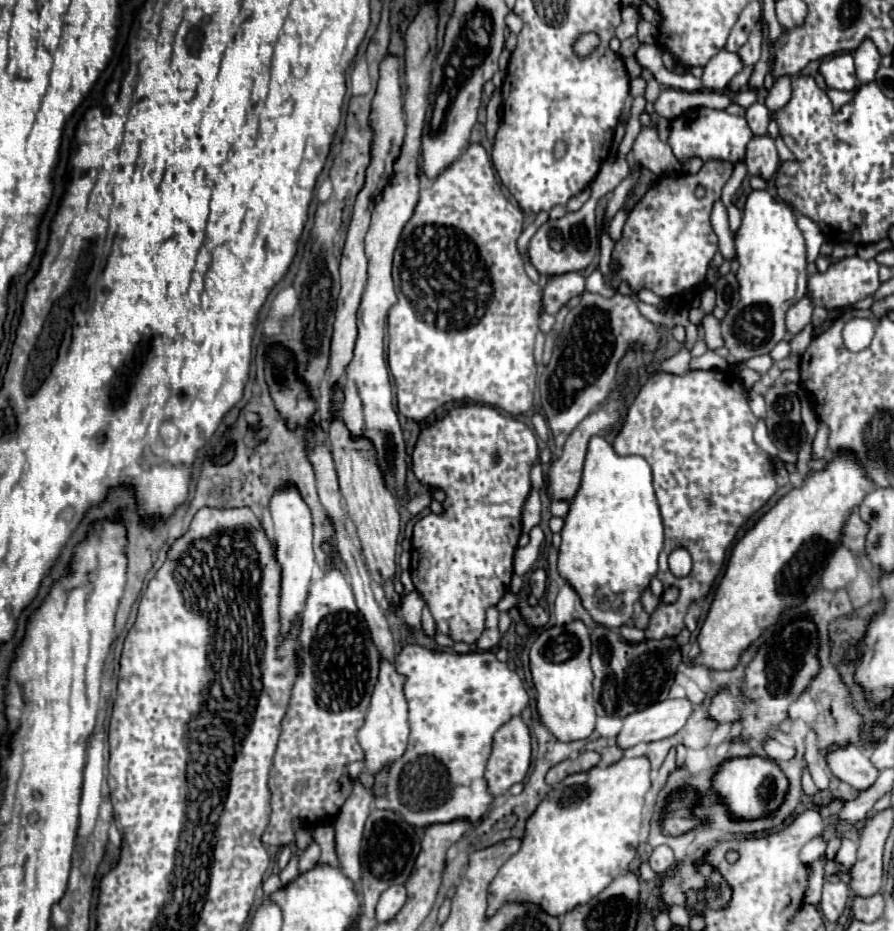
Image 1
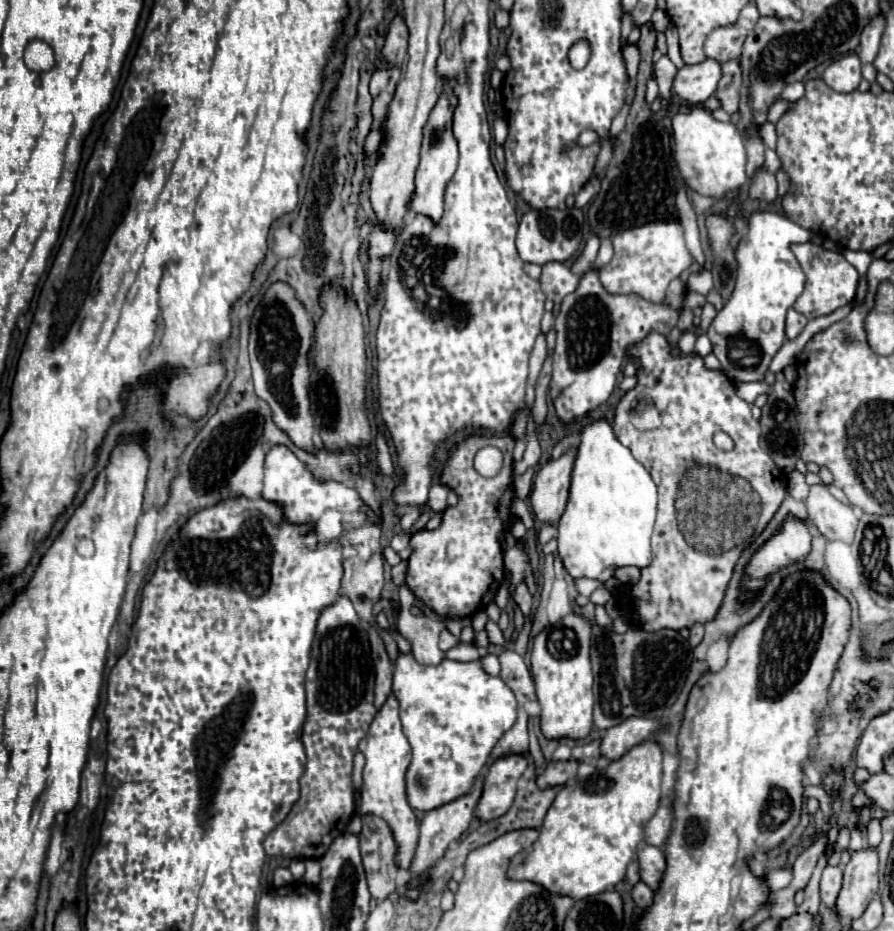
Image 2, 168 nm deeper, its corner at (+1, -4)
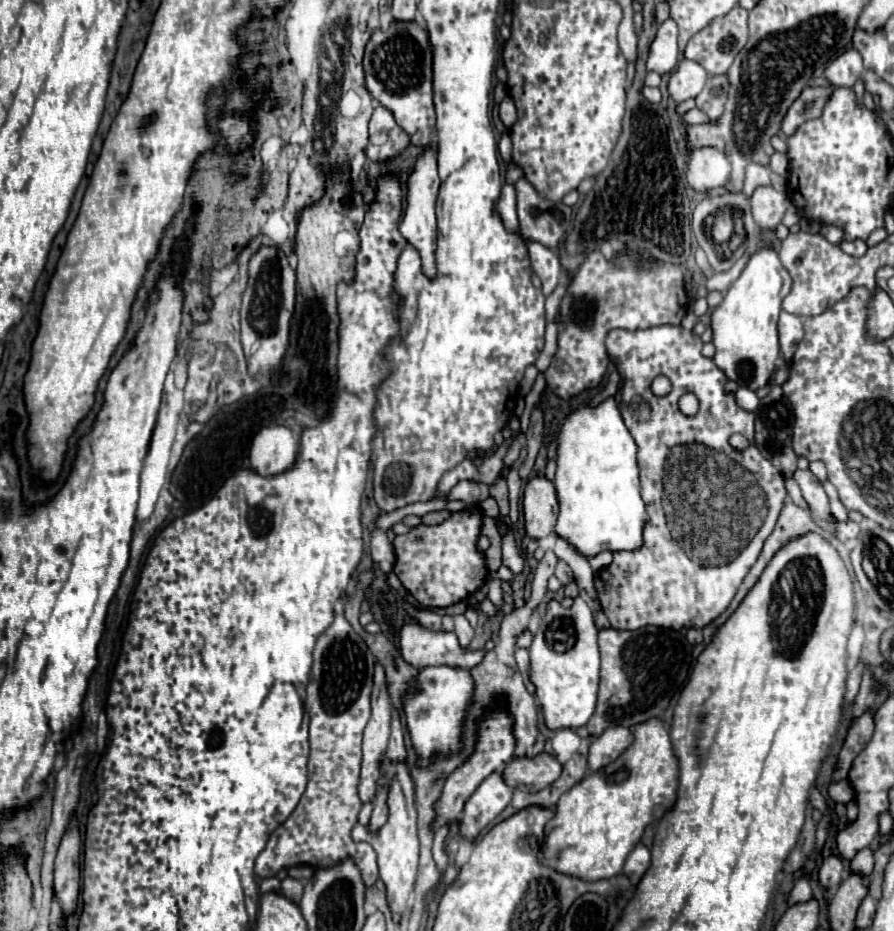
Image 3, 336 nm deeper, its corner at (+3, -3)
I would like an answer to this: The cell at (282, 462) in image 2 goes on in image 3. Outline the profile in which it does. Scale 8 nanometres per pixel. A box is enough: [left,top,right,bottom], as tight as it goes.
[250,426,298,476]

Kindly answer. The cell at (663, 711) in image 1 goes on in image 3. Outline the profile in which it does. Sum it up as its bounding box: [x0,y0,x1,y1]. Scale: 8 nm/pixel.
[588,726,630,772]

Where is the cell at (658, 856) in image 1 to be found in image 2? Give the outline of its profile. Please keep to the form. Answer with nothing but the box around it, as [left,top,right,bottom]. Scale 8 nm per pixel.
[638,845,666,891]

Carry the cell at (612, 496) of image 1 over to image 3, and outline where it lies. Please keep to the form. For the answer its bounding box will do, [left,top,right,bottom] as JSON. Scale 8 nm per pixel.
[554,398,646,556]

